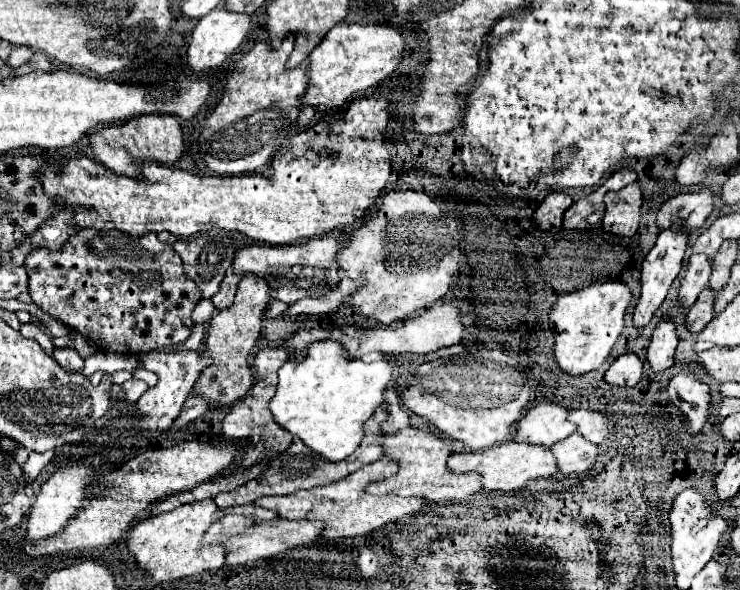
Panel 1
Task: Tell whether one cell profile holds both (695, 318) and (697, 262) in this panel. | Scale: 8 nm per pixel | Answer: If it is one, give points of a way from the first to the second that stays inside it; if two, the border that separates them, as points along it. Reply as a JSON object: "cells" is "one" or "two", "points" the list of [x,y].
{"cells":"two","points":[[688,308],[690,308],[697,301],[697,298],[700,296],[700,293],[708,286]]}

